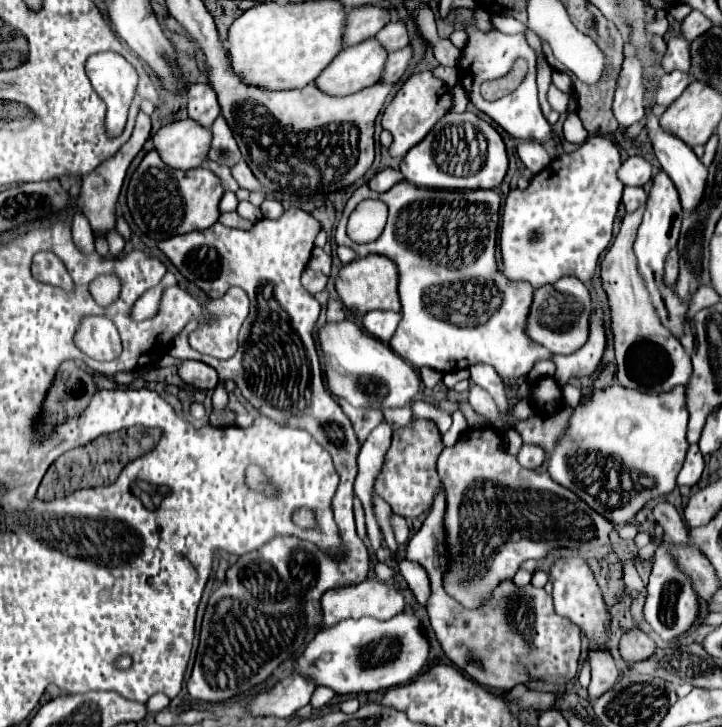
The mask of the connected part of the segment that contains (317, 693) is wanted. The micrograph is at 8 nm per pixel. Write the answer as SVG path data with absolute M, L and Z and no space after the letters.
M318 687L318 689L314 689L314 695L312 695L310 705L312 705L314 709L320 709L320 707L324 707L332 697L334 697L334 693L330 693L330 689Z

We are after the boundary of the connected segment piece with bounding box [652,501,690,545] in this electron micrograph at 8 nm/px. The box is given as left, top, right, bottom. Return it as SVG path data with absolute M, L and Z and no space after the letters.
M660 501L660 503L652 509L652 513L654 513L656 523L660 523L660 527L664 529L664 533L668 535L670 541L690 545L688 527L686 527L684 519L678 515L678 511L676 511L674 505L670 505L668 501Z

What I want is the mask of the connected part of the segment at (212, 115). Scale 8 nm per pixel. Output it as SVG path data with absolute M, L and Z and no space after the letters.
M208 83L190 85L186 97L188 97L188 117L200 123L202 127L210 127L214 119L220 115L218 99Z

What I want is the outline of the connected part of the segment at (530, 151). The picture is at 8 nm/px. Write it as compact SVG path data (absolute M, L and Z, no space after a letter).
M522 141L520 143L520 159L532 173L540 173L550 163L548 151L538 141Z

